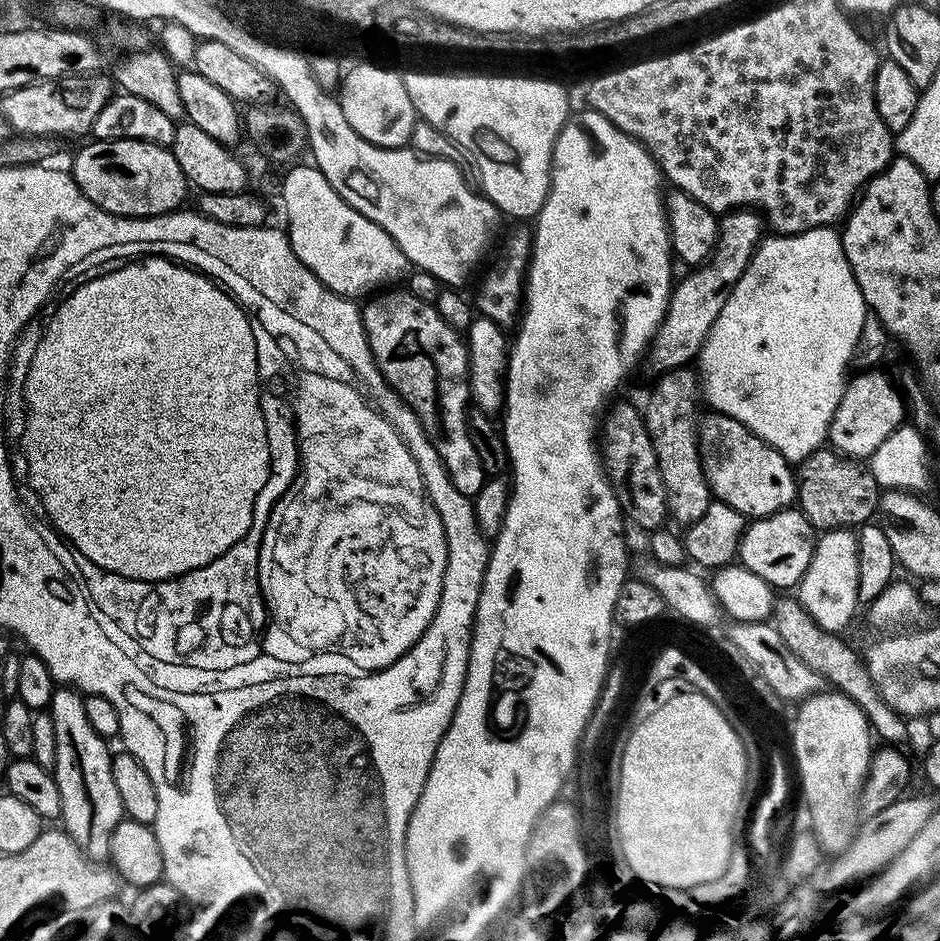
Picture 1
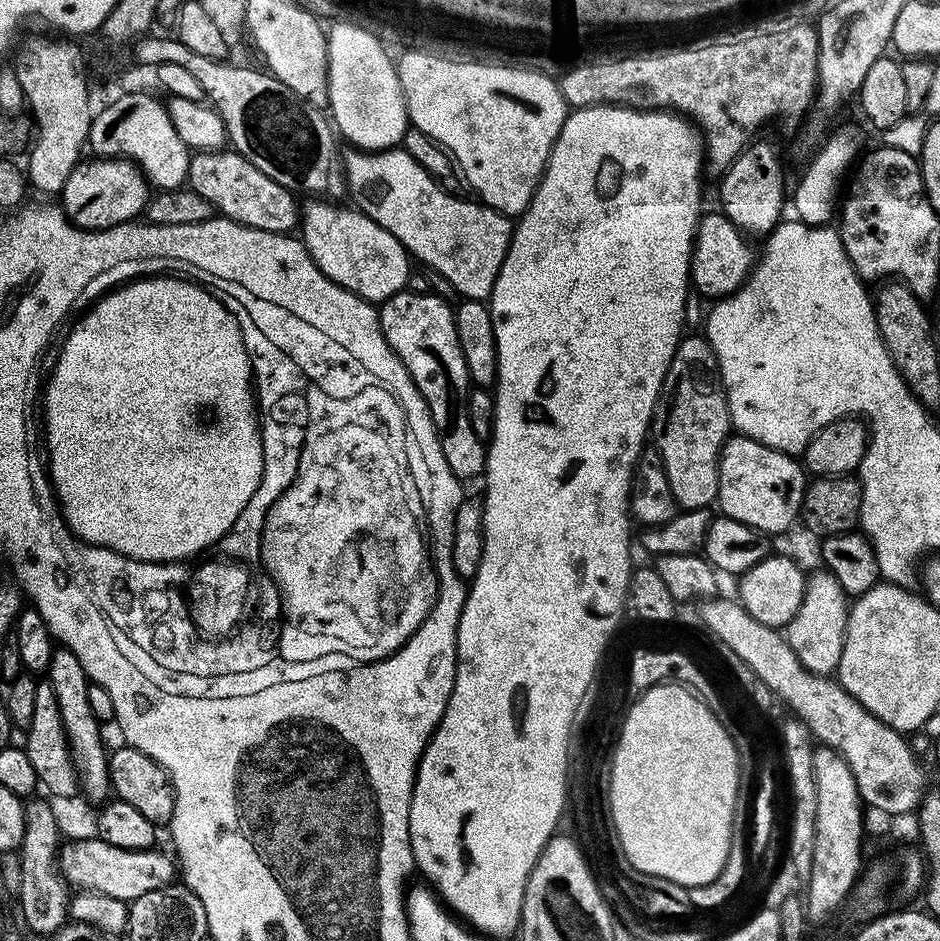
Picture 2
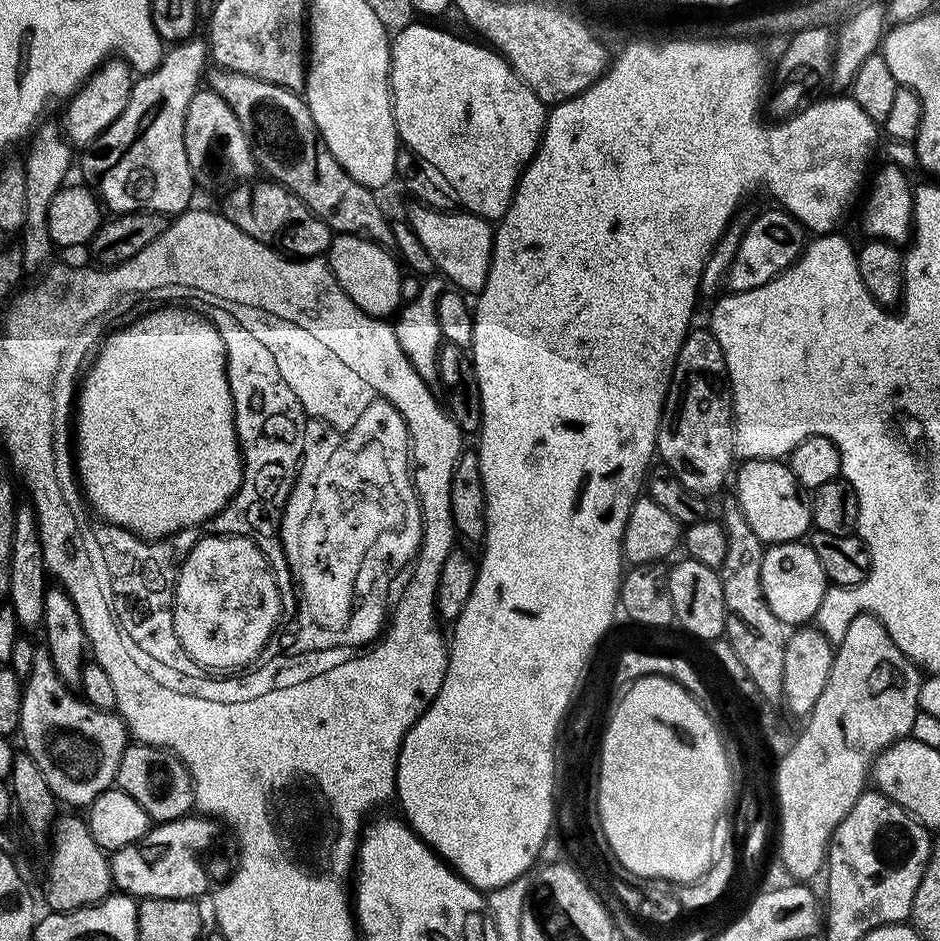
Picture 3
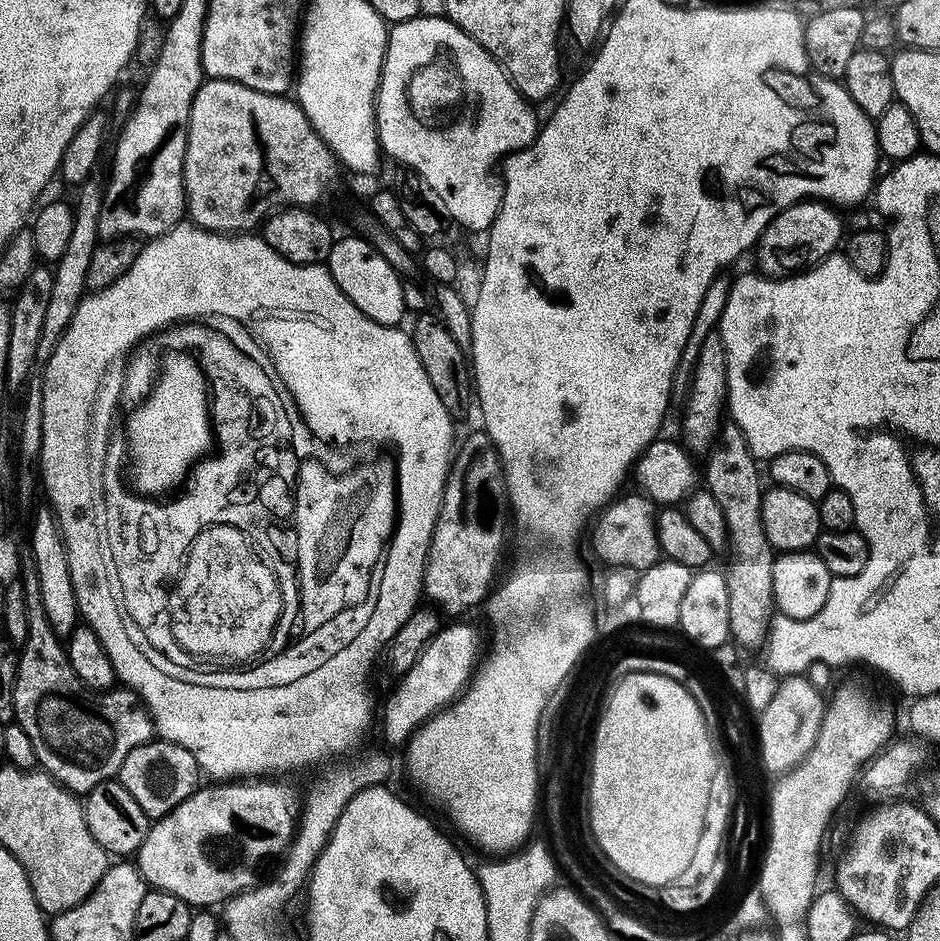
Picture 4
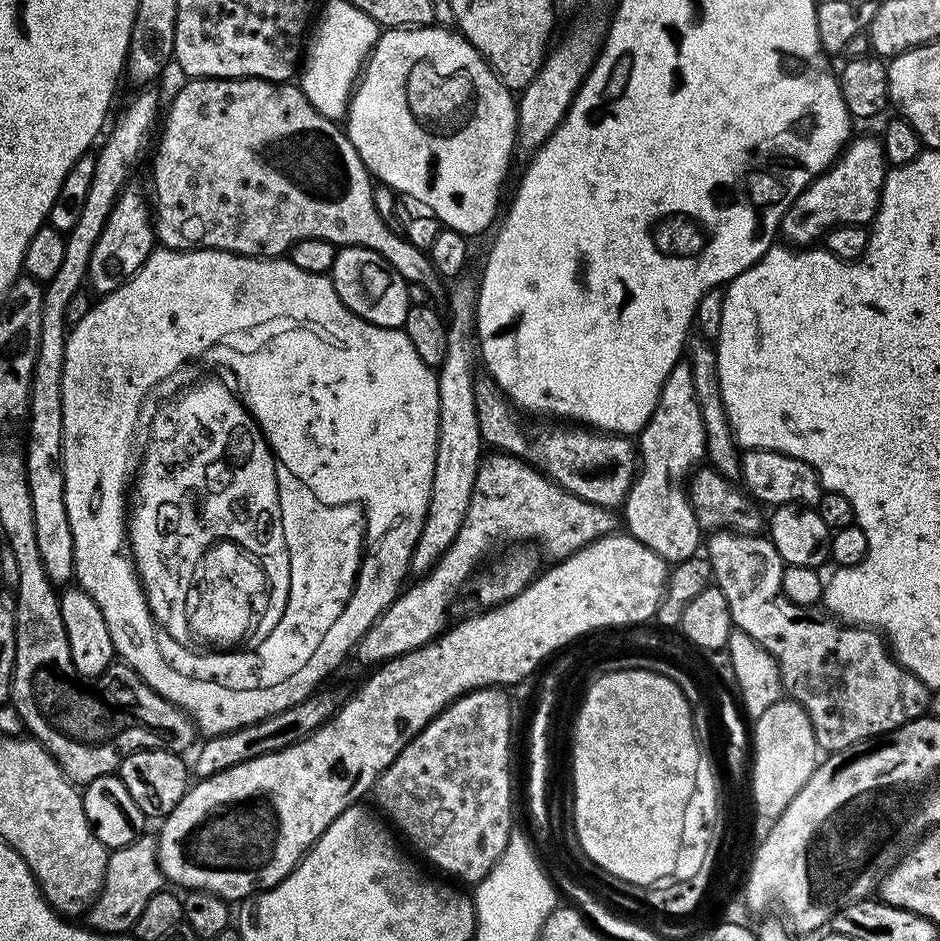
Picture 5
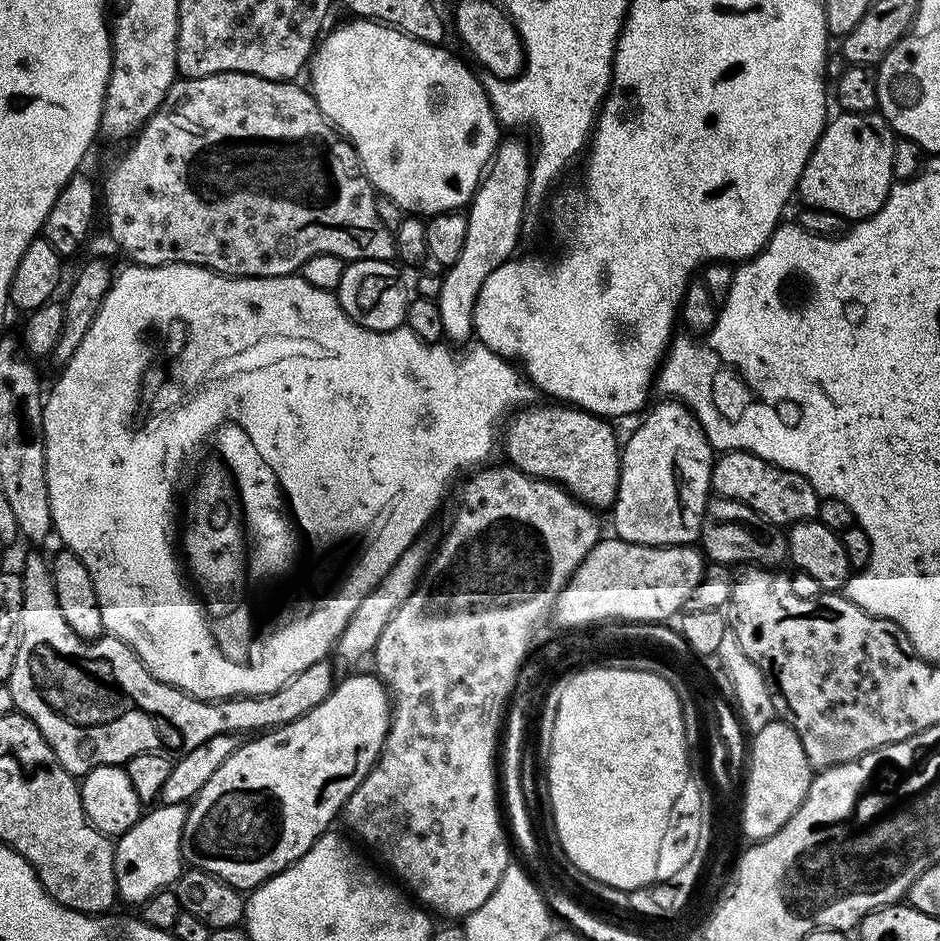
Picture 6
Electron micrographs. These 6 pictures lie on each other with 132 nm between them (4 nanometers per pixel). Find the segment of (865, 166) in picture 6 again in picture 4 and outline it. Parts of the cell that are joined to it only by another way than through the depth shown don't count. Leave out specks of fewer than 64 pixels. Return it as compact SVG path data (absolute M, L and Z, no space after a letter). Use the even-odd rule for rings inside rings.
M801 200L782 210L766 226L756 241L754 255L759 275L783 278L794 276L805 268L812 268L833 255L846 236L844 220L833 205L822 200Z

